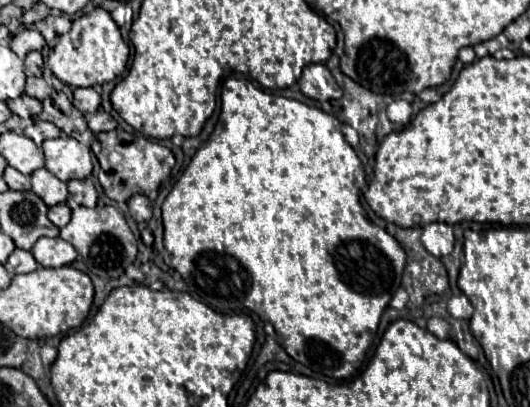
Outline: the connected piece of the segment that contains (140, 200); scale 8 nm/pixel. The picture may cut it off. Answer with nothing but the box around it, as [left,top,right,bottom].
[128,195,152,222]

